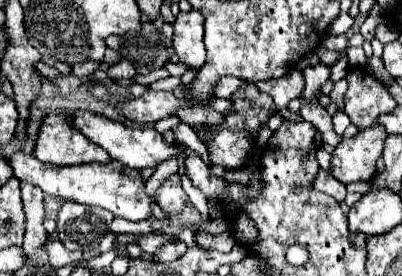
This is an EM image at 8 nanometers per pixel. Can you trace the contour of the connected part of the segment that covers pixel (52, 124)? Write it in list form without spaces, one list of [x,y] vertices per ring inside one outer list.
[[[68,110],[50,112],[38,134],[34,156],[40,162],[56,166],[110,162],[104,148],[90,142],[78,128],[72,126],[72,114]]]

